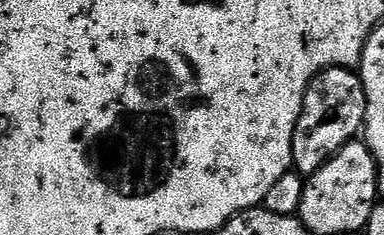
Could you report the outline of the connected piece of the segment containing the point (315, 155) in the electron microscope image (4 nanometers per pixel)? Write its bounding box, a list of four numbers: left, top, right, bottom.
[292,67,366,175]

